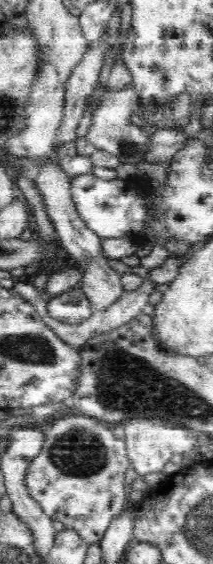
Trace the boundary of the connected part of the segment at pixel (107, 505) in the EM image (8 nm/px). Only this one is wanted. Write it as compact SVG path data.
M83 413L69 414L56 416L49 431L44 433L44 442L39 454L28 464L23 478L31 496L43 507L45 515L75 531L89 546L98 545L111 523L117 522L117 518L124 512L127 497L125 476L131 468L133 467L125 451L123 439L113 433L111 425Z

